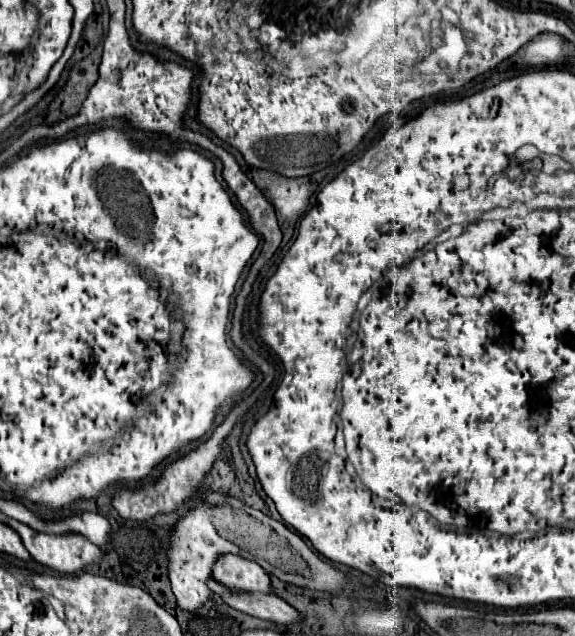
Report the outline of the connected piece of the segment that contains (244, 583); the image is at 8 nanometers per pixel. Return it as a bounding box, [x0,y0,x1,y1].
[213,554,273,594]

